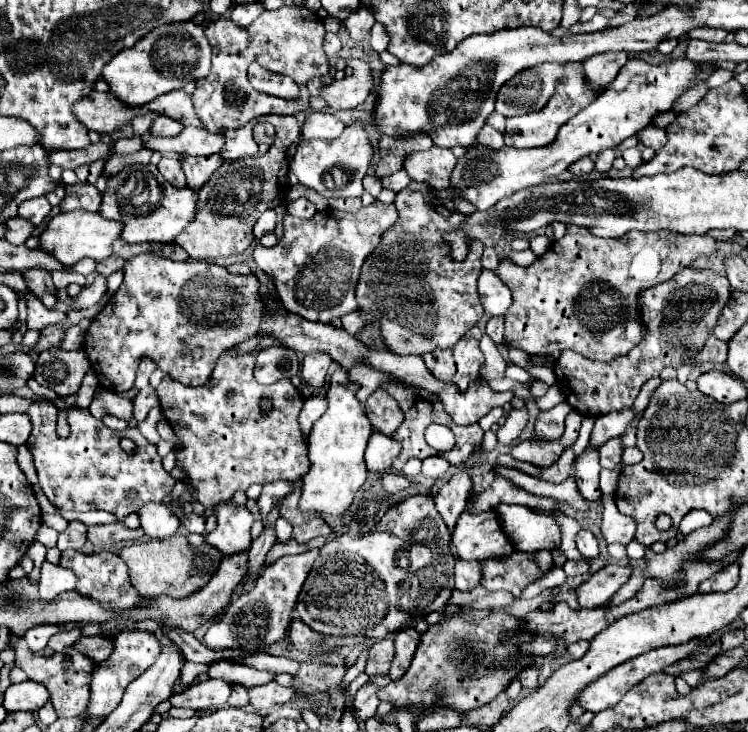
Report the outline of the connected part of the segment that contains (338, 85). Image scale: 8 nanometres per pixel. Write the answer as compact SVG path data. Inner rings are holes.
M351 58L346 60L346 66L354 69L351 76L345 76L343 80L333 82L321 90L321 98L325 98L331 108L357 108L373 92L373 72L367 62Z

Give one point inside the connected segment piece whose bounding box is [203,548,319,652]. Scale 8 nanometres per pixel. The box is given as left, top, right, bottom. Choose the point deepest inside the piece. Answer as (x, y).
(252, 622)

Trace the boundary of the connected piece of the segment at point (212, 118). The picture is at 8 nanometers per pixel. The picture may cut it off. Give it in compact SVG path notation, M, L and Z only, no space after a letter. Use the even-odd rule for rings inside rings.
M296 5L283 6L275 11L265 10L247 27L235 26L230 12L213 17L204 28L204 34L213 48L213 64L207 78L199 80L197 90L193 92L195 114L205 122L209 132L225 132L241 128L257 116L267 114L299 114L309 110L309 90L307 82L315 76L329 74L329 60L323 52L325 26L321 18L309 10ZM251 62L259 62L265 70L275 74L291 76L299 86L301 94L297 100L285 100L269 96L251 88L247 78L247 68ZM233 92L241 94L239 100L233 100Z

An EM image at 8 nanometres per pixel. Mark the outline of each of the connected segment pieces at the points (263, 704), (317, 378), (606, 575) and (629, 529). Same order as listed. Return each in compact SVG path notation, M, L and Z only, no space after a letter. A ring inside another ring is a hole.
M269 682L269 684L263 684L263 686L251 688L249 698L251 698L251 706L255 706L253 710L265 712L269 706L279 706L279 704L287 704L289 700L295 700L297 690L285 688L277 682Z
M323 352L305 354L303 366L301 366L301 376L305 378L305 382L307 382L315 392L323 392L331 364L333 364L333 360L331 360L329 354L323 354Z
M607 564L595 572L589 582L577 588L577 598L583 608L599 608L609 602L609 598L629 580L629 564Z
M611 494L603 496L603 522L601 522L601 534L607 542L619 542L629 544L635 538L635 522L627 516L623 516Z

